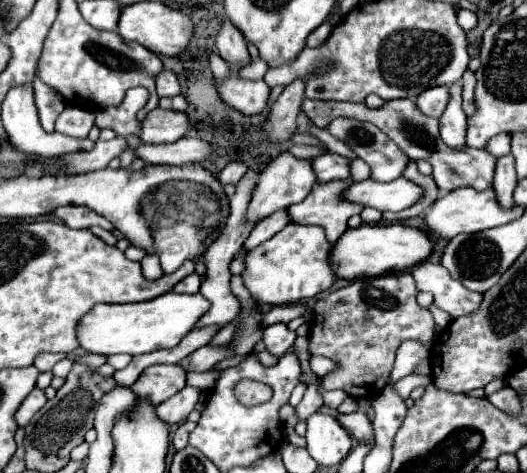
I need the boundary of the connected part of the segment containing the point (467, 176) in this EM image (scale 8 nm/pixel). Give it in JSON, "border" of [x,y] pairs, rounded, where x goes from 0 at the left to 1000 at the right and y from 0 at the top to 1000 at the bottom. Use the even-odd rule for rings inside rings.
{"border":[[[577,209],[573,235],[603,268],[619,268],[641,243],[710,260],[721,277],[729,277],[774,328],[774,336],[782,336],[782,340],[793,340],[793,336],[808,336],[812,340],[816,336],[820,357],[824,357],[820,374],[824,374],[824,383],[827,383],[835,404],[858,404],[858,400],[869,400],[869,395],[934,400],[941,332],[934,332],[918,315],[899,315],[899,311],[888,311],[888,307],[869,311],[869,315],[846,311],[843,298],[835,294],[831,256],[827,252],[812,252],[808,243],[797,243],[797,230],[778,209],[736,214],[721,230],[698,230],[691,218],[664,218],[664,214],[603,214],[603,209],[596,214],[596,209]]]}

